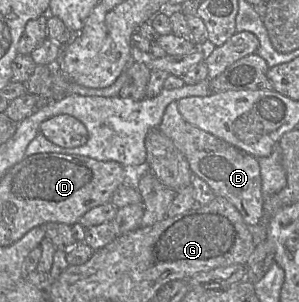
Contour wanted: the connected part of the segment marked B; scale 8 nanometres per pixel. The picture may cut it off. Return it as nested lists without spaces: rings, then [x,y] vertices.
[[[173,101],[166,107],[159,130],[174,142],[188,161],[192,173],[203,179],[215,196],[229,200],[248,226],[257,225],[262,220],[264,208],[258,159],[190,124],[182,117],[177,105]]]

